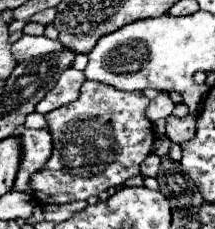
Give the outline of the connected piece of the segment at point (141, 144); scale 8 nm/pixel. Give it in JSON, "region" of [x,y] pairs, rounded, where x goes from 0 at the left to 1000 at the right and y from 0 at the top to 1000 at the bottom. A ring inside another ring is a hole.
{"region":[[[400,349],[353,445],[214,498],[233,585],[251,594],[251,655],[205,742],[149,769],[167,882],[316,891],[409,873],[633,769],[716,629],[716,550],[670,507],[688,445],[660,402],[567,402],[474,358]]]}

